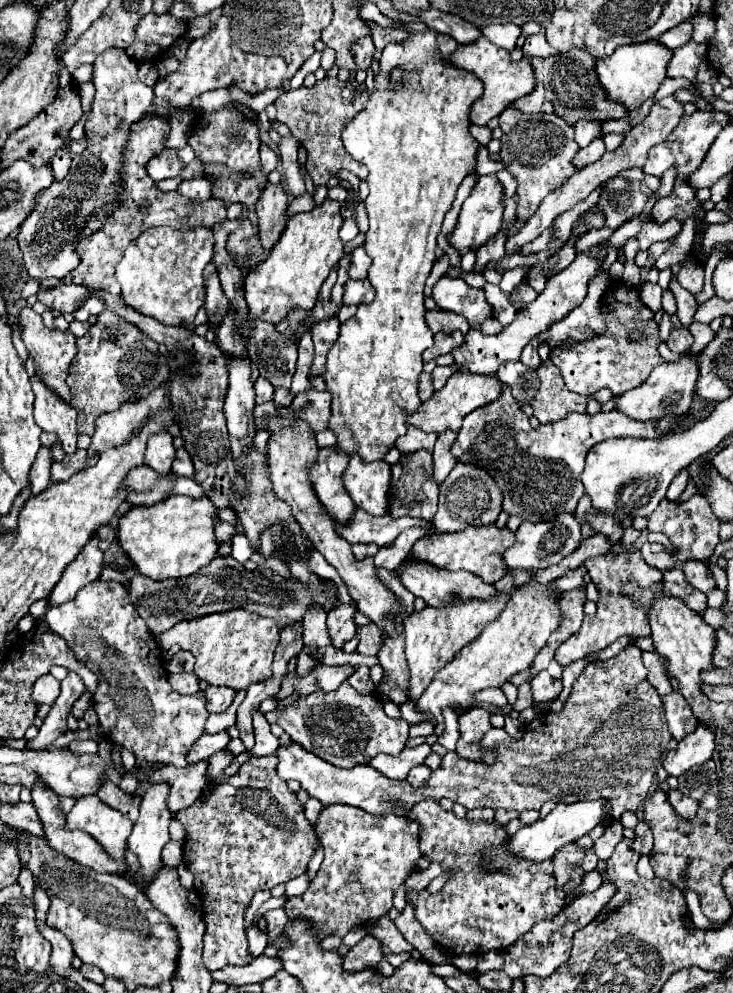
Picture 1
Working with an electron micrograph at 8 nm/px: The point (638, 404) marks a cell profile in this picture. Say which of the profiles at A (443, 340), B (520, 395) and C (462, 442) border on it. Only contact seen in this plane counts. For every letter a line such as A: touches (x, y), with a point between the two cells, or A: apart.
A: apart
B: apart
C: touches (640, 420)

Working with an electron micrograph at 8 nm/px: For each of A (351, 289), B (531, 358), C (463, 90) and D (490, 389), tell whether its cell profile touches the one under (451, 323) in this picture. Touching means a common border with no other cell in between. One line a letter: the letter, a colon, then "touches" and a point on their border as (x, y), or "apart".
A: apart
B: apart
C: touches (427, 323)
D: apart

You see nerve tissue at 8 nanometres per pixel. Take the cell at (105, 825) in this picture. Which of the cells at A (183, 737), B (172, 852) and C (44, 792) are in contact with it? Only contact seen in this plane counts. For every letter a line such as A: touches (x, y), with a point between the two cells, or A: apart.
A: apart
B: apart
C: touches (93, 838)

